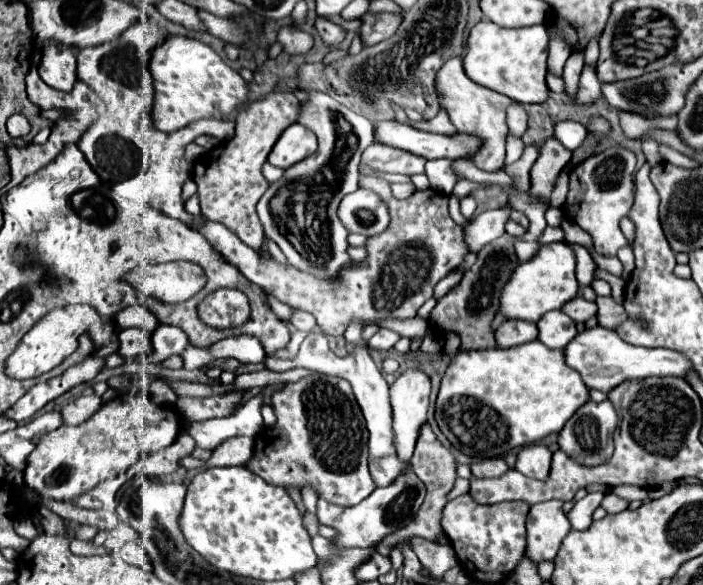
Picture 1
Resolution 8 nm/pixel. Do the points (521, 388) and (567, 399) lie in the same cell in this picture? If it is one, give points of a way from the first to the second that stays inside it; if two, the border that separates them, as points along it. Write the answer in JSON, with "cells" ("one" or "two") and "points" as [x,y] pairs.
{"cells":"one","points":[[546,388]]}

